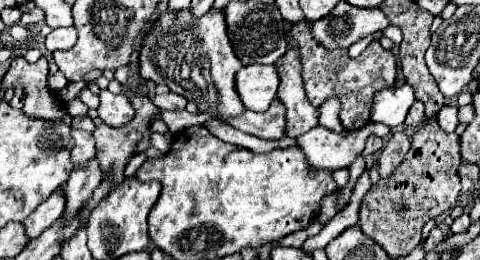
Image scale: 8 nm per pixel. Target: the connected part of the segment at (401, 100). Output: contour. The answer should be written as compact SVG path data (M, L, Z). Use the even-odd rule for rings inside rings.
M404 83L402 87L388 87L376 93L374 97L374 111L372 111L372 121L380 121L388 127L402 125L406 119L408 109L416 101L412 85Z

